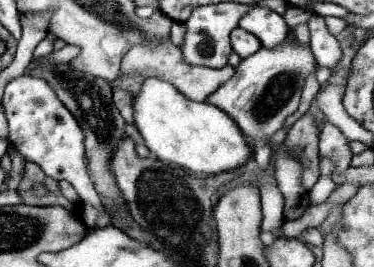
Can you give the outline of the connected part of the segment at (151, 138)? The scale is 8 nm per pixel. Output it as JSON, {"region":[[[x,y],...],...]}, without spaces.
{"region":[[[147,78],[135,98],[135,126],[139,128],[145,146],[161,160],[185,170],[217,176],[247,166],[253,160],[253,148],[245,142],[237,124],[209,102],[193,102],[177,92],[165,80]]]}

